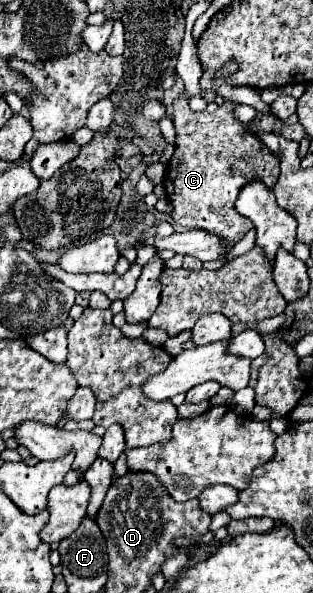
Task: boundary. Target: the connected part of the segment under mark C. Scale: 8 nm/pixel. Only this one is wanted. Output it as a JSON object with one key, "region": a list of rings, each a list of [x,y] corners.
{"region":[[[182,94],[178,100],[174,100],[174,118],[176,122],[176,152],[172,160],[168,162],[168,170],[164,176],[164,190],[166,198],[172,204],[172,218],[180,226],[186,228],[202,228],[208,230],[220,238],[224,238],[228,244],[238,242],[248,230],[250,222],[248,218],[240,216],[234,208],[234,202],[238,198],[240,188],[250,182],[252,178],[262,178],[268,188],[274,186],[278,178],[278,158],[248,130],[244,130],[242,122],[232,116],[232,102],[226,102],[226,106],[218,108],[214,114],[204,114],[204,112],[194,112],[188,106],[188,96]]]}

